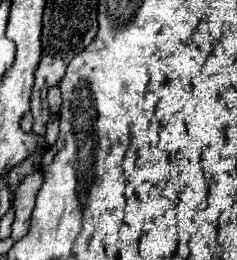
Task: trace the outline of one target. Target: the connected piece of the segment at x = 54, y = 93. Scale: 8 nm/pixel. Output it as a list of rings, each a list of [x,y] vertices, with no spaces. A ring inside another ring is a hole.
[[[53,86],[48,90],[47,101],[50,110],[54,114],[58,114],[61,106],[61,92],[58,86]]]

